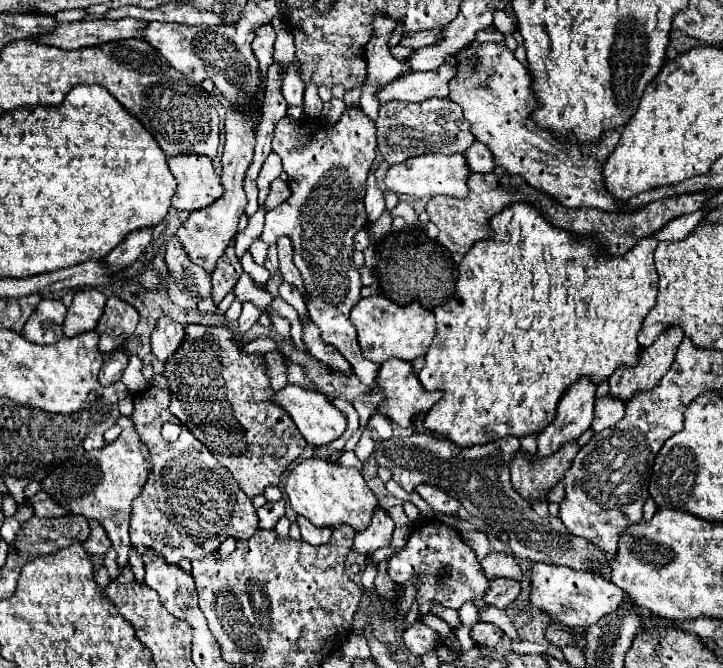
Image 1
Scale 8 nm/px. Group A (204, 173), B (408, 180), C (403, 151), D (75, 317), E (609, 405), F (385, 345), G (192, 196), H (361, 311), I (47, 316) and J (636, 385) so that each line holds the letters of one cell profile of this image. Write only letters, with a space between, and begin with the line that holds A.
A G
B
C
D
E
F H
I
J

